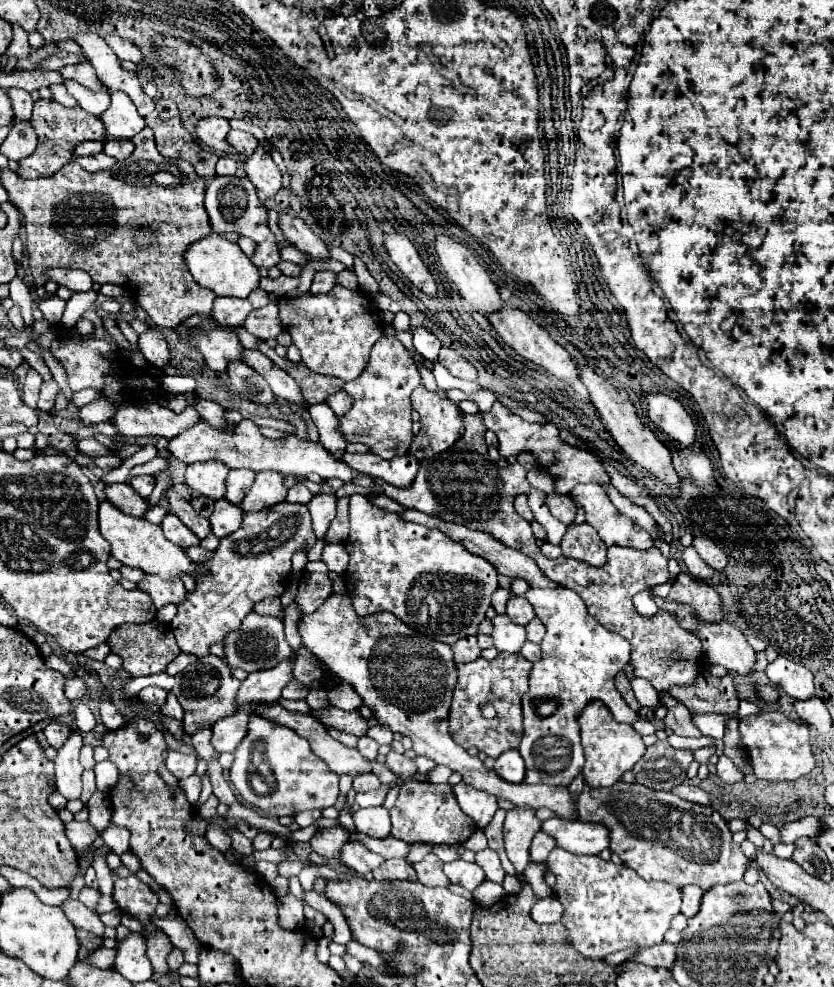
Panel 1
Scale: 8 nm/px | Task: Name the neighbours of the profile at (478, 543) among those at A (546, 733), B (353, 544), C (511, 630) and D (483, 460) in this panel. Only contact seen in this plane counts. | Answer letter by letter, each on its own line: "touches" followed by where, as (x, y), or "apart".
A: touches (544, 587)
B: touches (452, 540)
C: apart
D: touches (448, 520)

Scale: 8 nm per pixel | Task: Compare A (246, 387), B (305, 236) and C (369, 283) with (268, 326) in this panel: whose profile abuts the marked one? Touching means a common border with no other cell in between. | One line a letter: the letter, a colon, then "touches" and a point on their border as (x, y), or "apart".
A: apart
B: apart
C: apart

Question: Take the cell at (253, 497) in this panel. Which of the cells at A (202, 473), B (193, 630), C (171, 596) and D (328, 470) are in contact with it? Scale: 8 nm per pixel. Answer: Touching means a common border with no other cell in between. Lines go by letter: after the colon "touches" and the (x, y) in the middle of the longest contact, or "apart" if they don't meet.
A: apart
B: touches (266, 509)
C: apart
D: touches (271, 470)

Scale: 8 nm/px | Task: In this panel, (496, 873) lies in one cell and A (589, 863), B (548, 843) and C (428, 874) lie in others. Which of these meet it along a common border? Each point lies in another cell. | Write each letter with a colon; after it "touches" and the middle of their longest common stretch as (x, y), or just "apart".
A: apart
B: apart
C: apart

